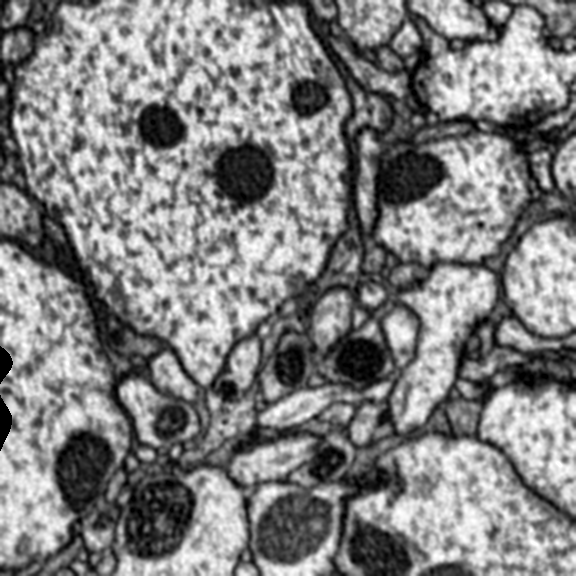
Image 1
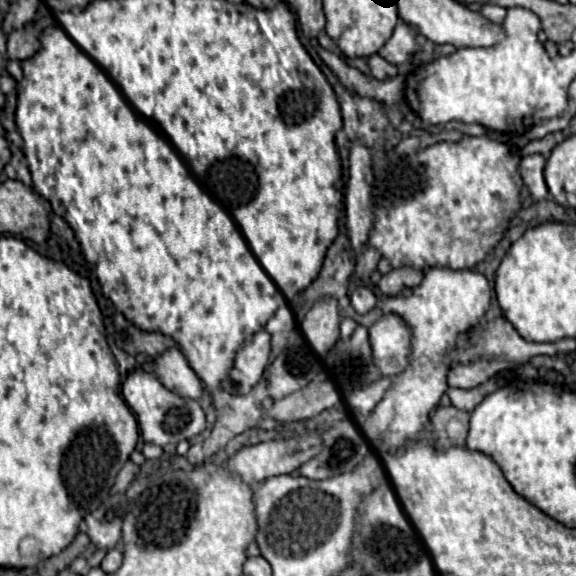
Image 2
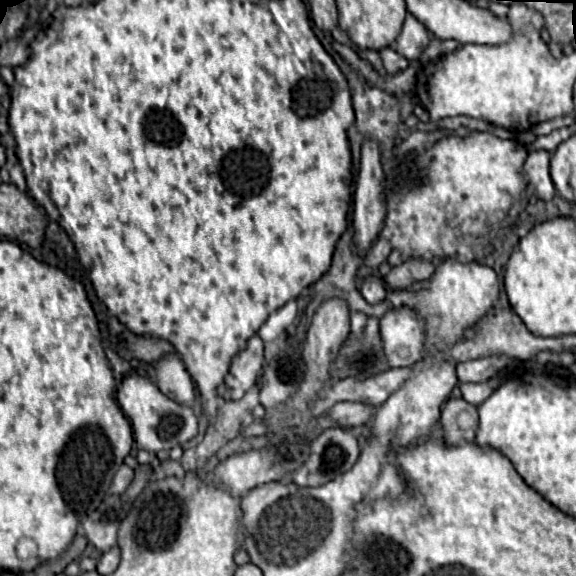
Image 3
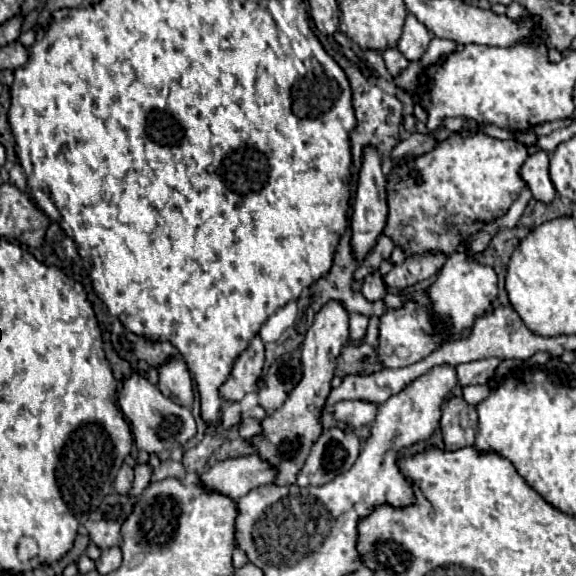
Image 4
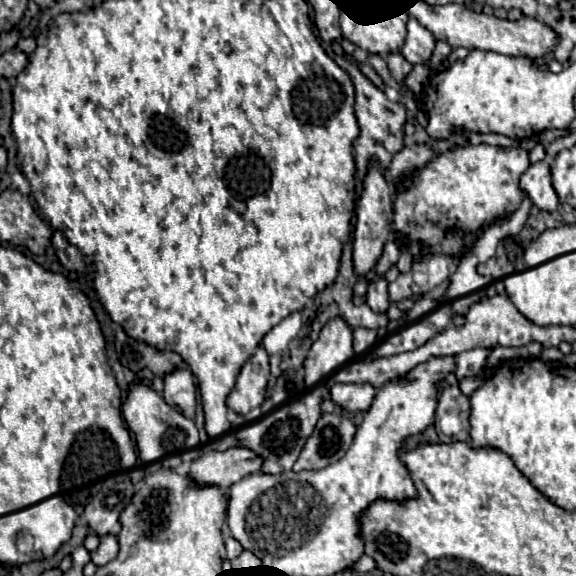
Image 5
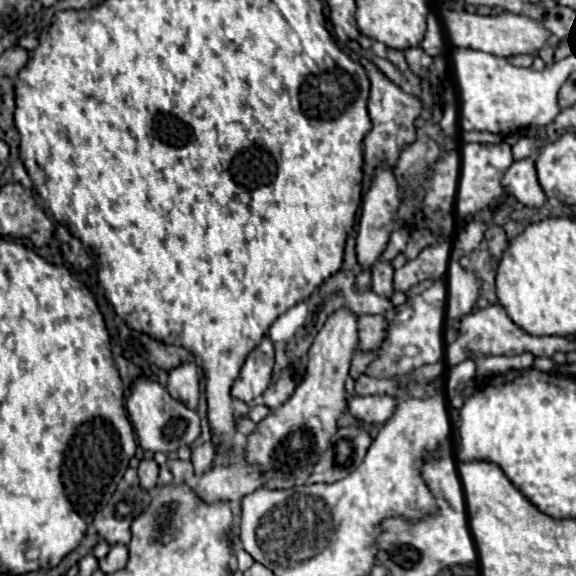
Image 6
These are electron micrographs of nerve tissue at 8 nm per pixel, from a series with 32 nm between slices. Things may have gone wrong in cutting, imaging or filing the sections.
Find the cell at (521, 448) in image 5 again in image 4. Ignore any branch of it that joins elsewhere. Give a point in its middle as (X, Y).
(562, 436)

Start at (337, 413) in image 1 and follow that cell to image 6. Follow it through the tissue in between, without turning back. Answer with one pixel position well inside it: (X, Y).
(373, 409)

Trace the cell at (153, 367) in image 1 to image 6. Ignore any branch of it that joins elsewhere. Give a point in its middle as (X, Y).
(184, 383)

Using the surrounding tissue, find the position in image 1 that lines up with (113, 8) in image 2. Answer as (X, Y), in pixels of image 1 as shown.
(124, 0)

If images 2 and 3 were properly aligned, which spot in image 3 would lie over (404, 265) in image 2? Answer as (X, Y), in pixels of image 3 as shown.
(413, 259)

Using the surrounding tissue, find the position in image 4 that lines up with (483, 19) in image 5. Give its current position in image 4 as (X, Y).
(481, 14)

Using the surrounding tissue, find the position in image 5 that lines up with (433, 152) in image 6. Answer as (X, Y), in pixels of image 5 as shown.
(421, 160)

